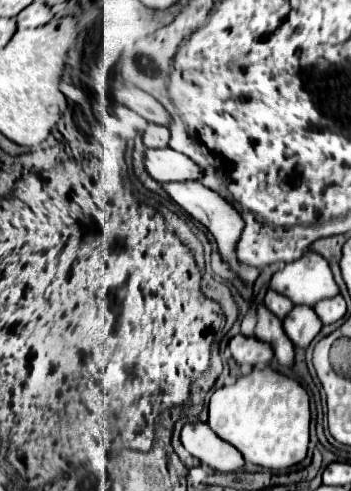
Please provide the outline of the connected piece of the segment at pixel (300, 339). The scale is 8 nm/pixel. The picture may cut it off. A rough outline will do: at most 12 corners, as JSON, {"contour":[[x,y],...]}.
{"contour":[[295,305],[283,319],[287,337],[305,349],[319,333],[313,307]]}

